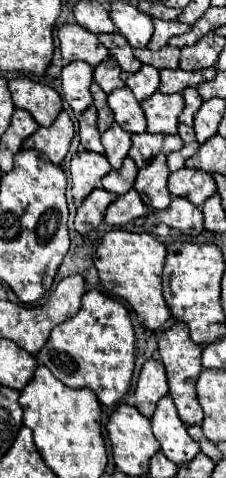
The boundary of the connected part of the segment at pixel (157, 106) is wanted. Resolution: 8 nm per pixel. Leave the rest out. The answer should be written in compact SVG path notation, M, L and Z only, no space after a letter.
M155 92L151 98L141 102L147 118L147 132L151 134L177 134L177 118L183 112L181 94Z

